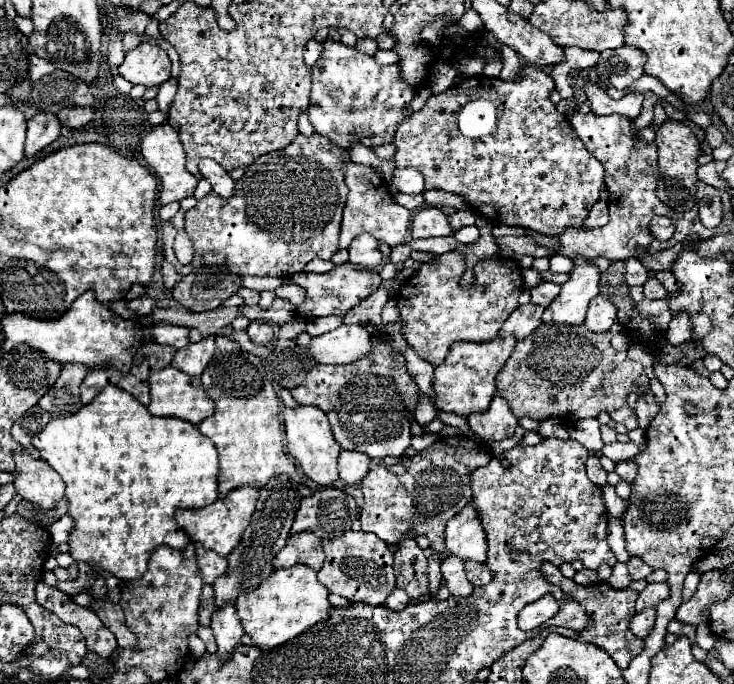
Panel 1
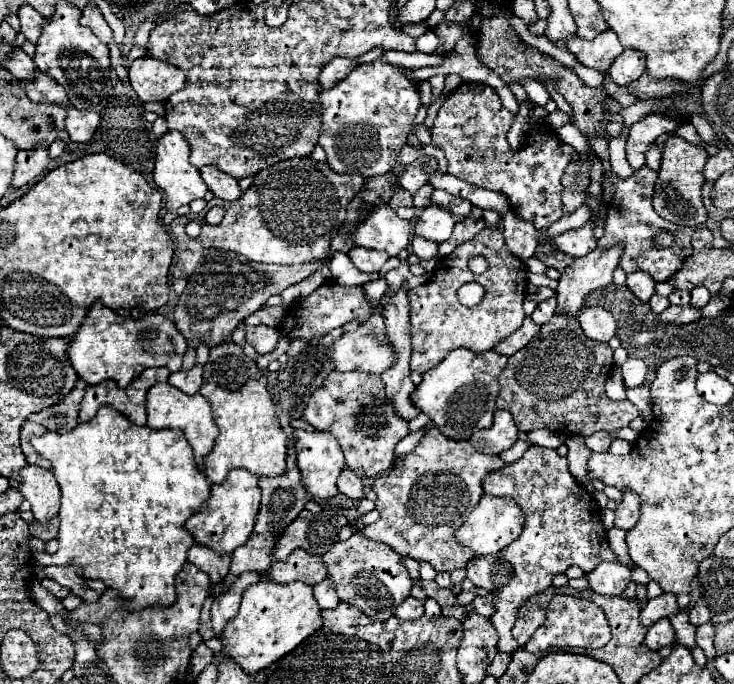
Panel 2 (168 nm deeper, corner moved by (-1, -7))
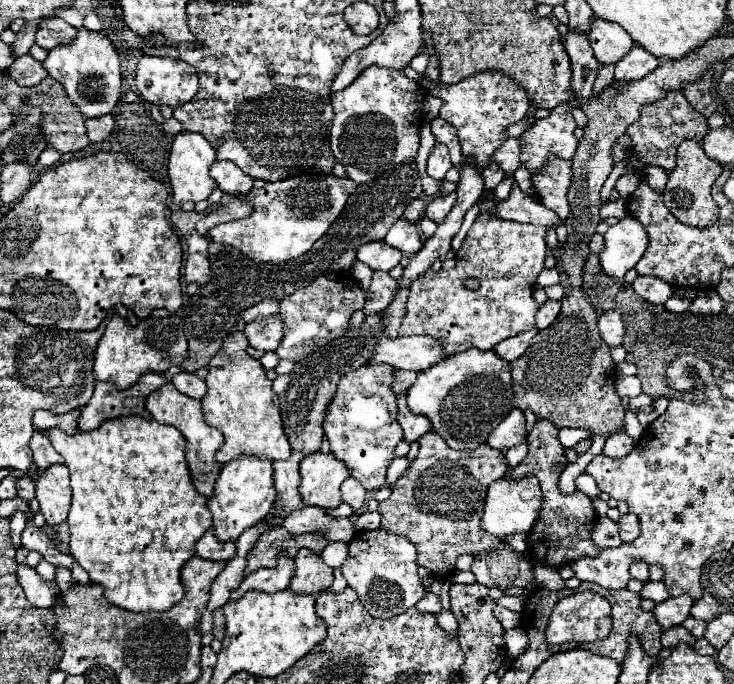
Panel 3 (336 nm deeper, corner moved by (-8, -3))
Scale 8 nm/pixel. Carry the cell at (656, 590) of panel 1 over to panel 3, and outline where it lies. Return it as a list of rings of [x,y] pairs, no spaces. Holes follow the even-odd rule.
[[[683,593],[679,597],[669,597],[657,603],[653,609],[653,615],[663,629],[669,629],[673,625],[681,625],[689,617],[691,605],[693,605],[693,599]]]

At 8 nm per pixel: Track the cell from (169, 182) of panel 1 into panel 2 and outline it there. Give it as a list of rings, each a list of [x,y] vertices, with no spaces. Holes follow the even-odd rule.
[[[168,131],[160,137],[156,147],[156,167],[154,167],[154,183],[164,191],[166,197],[166,209],[174,211],[182,205],[188,205],[194,199],[202,199],[208,193],[206,183],[202,181],[196,167],[190,163],[190,145],[182,133]]]

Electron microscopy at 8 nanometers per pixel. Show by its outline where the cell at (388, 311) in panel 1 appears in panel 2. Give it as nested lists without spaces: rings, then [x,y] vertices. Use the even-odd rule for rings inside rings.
[[[330,281],[330,283],[322,285],[322,287],[318,287],[312,295],[300,299],[298,303],[294,303],[294,305],[288,309],[282,325],[278,327],[278,333],[280,333],[280,337],[282,338],[279,339],[277,347],[272,353],[260,355],[258,367],[264,369],[264,367],[268,367],[272,361],[278,360],[282,354],[286,353],[290,341],[294,341],[294,339],[302,339],[302,341],[306,341],[308,345],[318,345],[320,339],[322,339],[326,333],[330,333],[332,329],[342,327],[344,323],[348,323],[348,321],[352,321],[352,319],[358,319],[360,323],[364,323],[368,315],[370,315],[370,305],[368,305],[368,301],[366,301],[366,297],[364,297],[364,293],[362,293],[362,287],[344,287],[344,285],[338,285],[338,283]]]

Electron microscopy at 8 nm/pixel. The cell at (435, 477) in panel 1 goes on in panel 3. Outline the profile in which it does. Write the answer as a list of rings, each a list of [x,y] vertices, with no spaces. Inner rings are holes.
[[[429,431],[421,437],[419,455],[391,487],[391,497],[379,503],[381,529],[409,539],[417,547],[417,563],[437,577],[449,577],[461,555],[477,555],[501,543],[479,525],[487,487],[507,475],[505,455],[487,443],[473,451],[453,451],[443,437]]]

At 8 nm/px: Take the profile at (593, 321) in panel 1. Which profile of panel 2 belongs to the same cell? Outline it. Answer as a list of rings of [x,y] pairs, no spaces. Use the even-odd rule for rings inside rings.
[[[586,307],[578,313],[578,321],[586,337],[594,341],[610,341],[616,333],[616,321],[612,313],[602,307]]]

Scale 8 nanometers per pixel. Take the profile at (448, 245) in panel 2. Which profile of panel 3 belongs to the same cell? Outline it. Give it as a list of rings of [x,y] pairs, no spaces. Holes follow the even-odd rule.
[[[513,185],[511,197],[507,201],[495,203],[491,215],[501,217],[501,219],[511,219],[519,223],[533,223],[533,225],[543,225],[543,227],[555,227],[561,225],[561,219],[551,211],[539,205],[537,199],[523,195],[519,185]]]

